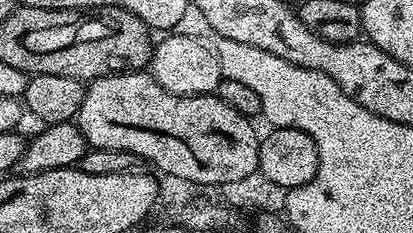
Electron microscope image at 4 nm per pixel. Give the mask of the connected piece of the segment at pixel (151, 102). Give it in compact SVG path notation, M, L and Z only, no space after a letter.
M148 72L108 74L105 78L95 79L85 89L78 127L84 133L89 147L129 150L145 163L153 162L157 171L180 176L200 188L220 188L228 181L241 180L258 170L260 139L256 136L253 119L230 108L230 104L216 94L195 94L187 98L166 92Z

